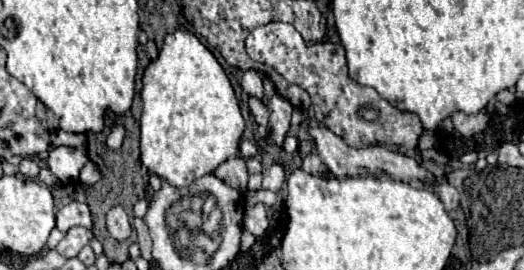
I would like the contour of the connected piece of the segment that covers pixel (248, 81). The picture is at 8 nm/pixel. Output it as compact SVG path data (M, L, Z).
M246 70L240 84L248 96L254 96L258 100L264 98L264 84L262 84L262 78L256 70Z

